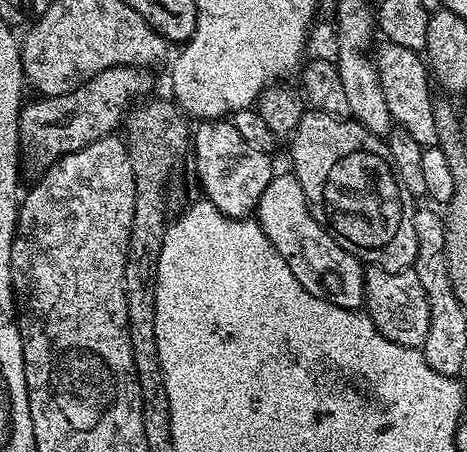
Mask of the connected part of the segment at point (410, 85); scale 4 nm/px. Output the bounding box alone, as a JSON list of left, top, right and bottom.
[373,42,436,148]

